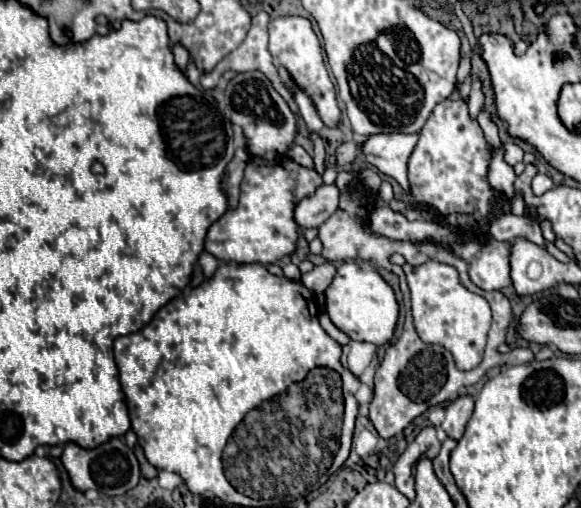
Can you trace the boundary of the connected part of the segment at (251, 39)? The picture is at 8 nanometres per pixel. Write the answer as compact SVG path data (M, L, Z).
M260 11L258 15L252 17L252 27L248 31L247 37L244 42L238 47L238 49L232 51L228 57L224 57L216 67L214 71L210 73L204 73L200 77L200 85L204 89L214 89L220 81L220 77L224 75L224 71L232 69L232 71L262 71L274 85L274 89L288 101L290 109L292 111L298 111L294 99L290 97L290 93L286 91L286 87L282 85L280 77L278 77L278 71L272 63L272 55L268 51L268 15L264 11Z

